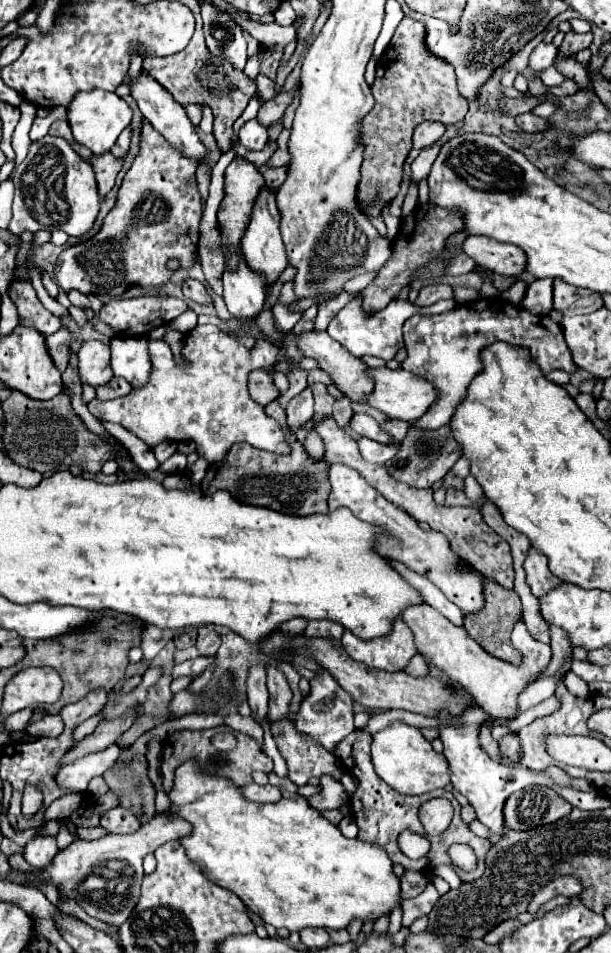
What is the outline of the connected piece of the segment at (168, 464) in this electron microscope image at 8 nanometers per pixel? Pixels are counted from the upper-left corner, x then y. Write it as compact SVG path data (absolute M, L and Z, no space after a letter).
M176 452L174 453L168 460L166 460L163 464L159 466L159 469L166 473L178 473L184 472L187 467L187 456Z

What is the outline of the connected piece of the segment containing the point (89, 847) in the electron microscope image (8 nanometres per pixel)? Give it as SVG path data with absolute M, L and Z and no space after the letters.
M154 815L146 825L142 825L136 833L126 835L104 835L96 841L76 839L66 849L60 849L50 865L34 869L34 871L20 871L26 879L28 887L40 887L52 883L58 891L62 891L68 899L74 899L90 917L120 927L134 907L138 905L140 885L142 885L142 859L144 855L152 853L166 841L176 841L178 835L188 835L190 823L172 817L172 815Z

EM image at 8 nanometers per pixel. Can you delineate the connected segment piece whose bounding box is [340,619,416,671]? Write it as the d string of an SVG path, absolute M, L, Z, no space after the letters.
M394 619L394 625L386 637L362 641L360 637L352 635L352 631L344 629L340 641L352 659L384 671L400 671L406 667L410 657L416 655L412 631L402 619Z

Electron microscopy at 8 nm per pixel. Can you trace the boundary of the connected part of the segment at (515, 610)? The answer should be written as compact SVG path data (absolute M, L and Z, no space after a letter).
M482 575L482 583L484 583L484 609L478 611L478 613L472 613L472 615L464 615L464 629L490 655L494 655L494 657L498 657L498 659L502 659L506 663L520 665L522 655L510 643L510 633L512 633L516 617L522 613L522 603L520 603L520 599L518 599L518 595L514 591L504 589L494 579L488 579L488 577Z

